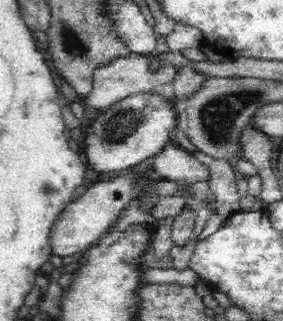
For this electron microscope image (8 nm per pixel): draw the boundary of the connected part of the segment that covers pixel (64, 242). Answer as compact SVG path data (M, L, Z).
M119 174L110 181L95 182L95 186L87 189L80 197L75 197L69 206L62 210L62 213L54 220L50 230L49 242L52 254L55 256L71 256L85 250L97 242L120 217L120 214L128 206L132 198L138 193L139 182L147 178L145 174Z

